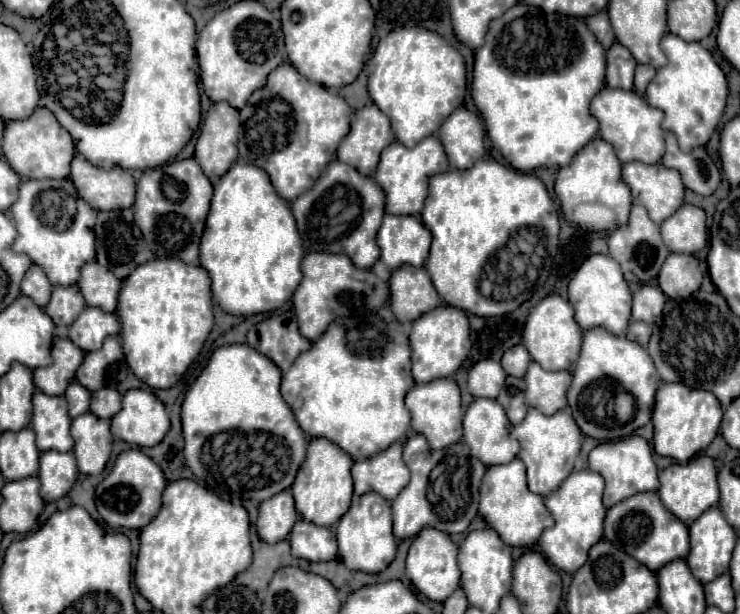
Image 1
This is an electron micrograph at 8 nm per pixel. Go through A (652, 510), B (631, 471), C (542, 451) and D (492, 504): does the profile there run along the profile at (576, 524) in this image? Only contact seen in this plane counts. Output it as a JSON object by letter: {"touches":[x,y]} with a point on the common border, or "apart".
{"A":{"touches":[603,523]},"B":{"touches":[604,485]},"C":{"touches":[561,483]},"D":{"touches":[550,515]}}

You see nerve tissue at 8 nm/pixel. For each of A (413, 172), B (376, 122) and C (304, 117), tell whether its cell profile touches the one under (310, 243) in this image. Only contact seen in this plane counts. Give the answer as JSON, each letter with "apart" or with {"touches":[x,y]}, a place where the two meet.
{"A":{"touches":[382,191]},"B":{"touches":[353,168]},"C":{"touches":[315,181]}}

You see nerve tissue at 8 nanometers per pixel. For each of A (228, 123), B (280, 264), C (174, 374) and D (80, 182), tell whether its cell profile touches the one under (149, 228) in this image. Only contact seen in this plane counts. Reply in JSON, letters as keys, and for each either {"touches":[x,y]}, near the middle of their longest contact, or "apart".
{"A":{"touches":[202,170]},"B":{"touches":[204,224]},"C":{"touches":[178,259]},"D":{"touches":[134,192]}}

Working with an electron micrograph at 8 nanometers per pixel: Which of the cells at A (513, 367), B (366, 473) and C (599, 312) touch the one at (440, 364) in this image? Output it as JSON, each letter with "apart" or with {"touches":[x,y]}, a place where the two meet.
{"A":"apart","B":"apart","C":"apart"}

